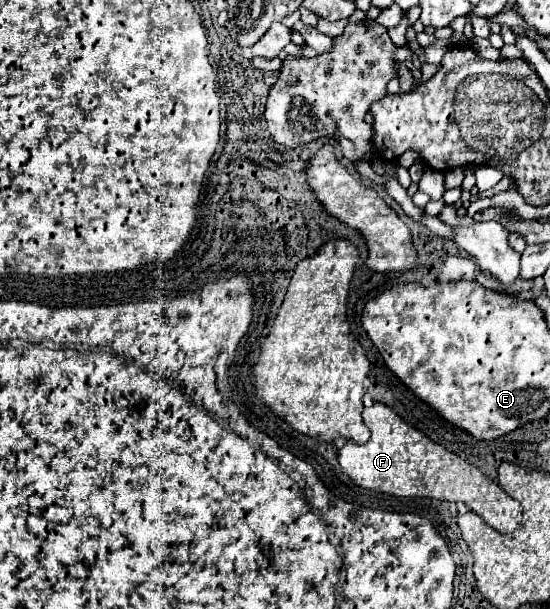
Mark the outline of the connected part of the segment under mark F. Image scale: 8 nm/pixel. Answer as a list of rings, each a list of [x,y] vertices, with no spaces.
[[[374,403],[370,409],[364,409],[362,419],[364,419],[366,427],[370,429],[370,441],[364,445],[346,443],[338,451],[338,461],[340,461],[342,471],[358,487],[396,495],[396,497],[428,497],[428,499],[438,499],[438,501],[462,501],[464,505],[470,507],[470,511],[480,515],[492,529],[496,529],[500,533],[512,533],[518,527],[518,521],[522,517],[522,505],[518,501],[514,501],[512,497],[508,497],[502,491],[502,487],[496,481],[488,479],[478,467],[474,467],[472,463],[464,461],[462,457],[446,451],[442,445],[432,443],[426,435],[422,435],[418,429],[414,429],[412,425],[402,421],[392,409],[388,409],[382,403]]]

